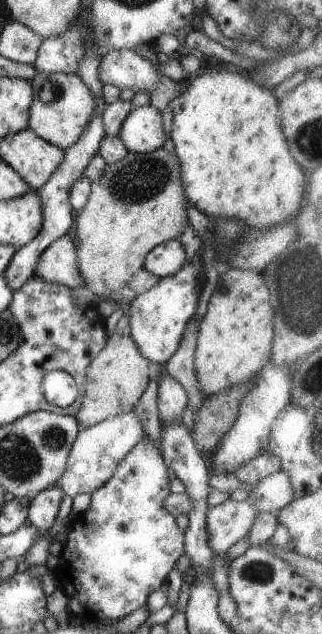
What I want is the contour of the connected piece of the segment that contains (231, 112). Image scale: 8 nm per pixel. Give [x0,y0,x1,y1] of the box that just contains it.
[168,62,305,230]

